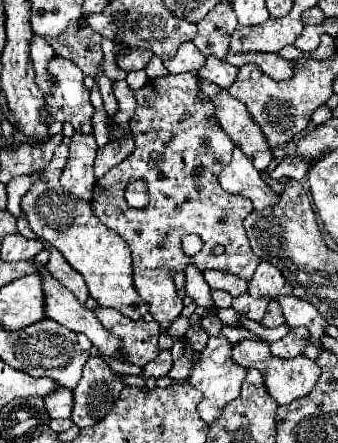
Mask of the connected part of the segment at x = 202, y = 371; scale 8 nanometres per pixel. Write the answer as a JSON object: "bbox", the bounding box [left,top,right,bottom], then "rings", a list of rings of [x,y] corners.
{"bbox":[188,336,246,424],"rings":[[[224,336],[210,338],[208,346],[200,354],[200,362],[194,366],[194,370],[192,370],[190,378],[188,378],[188,382],[204,394],[202,400],[200,400],[200,404],[198,404],[198,414],[200,414],[200,418],[206,424],[212,424],[222,414],[224,406],[230,400],[238,398],[240,386],[242,386],[242,382],[246,378],[246,370],[232,360],[230,352],[232,352],[232,342],[228,342]]]}

